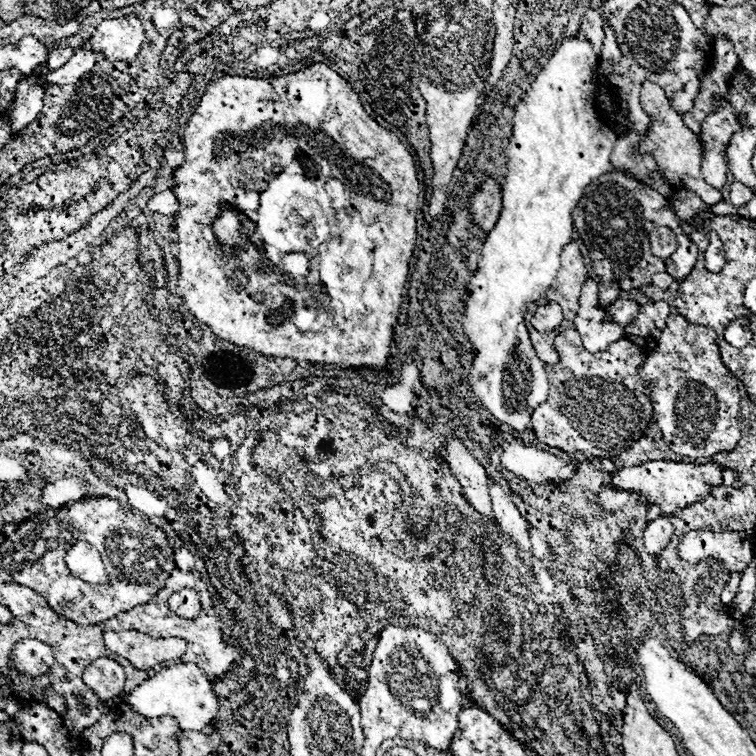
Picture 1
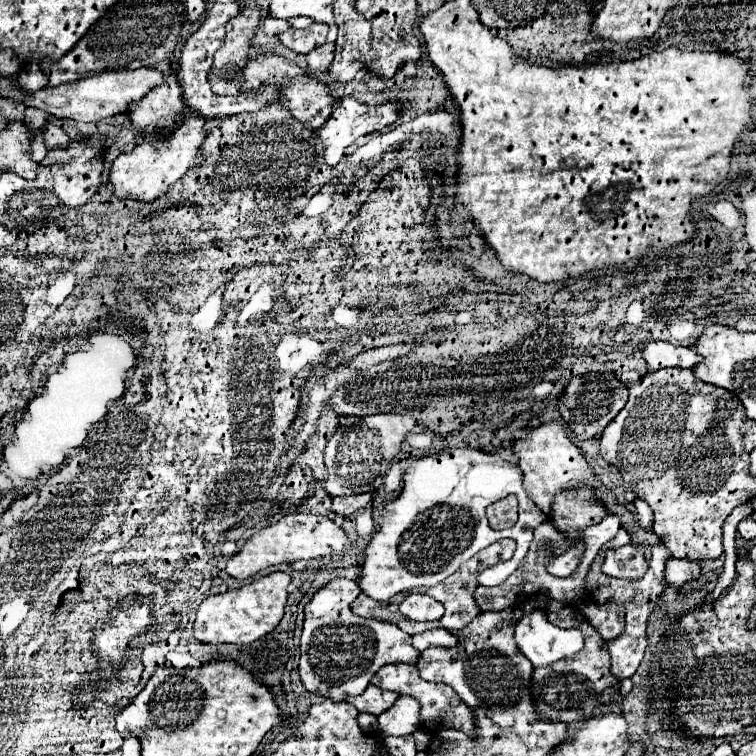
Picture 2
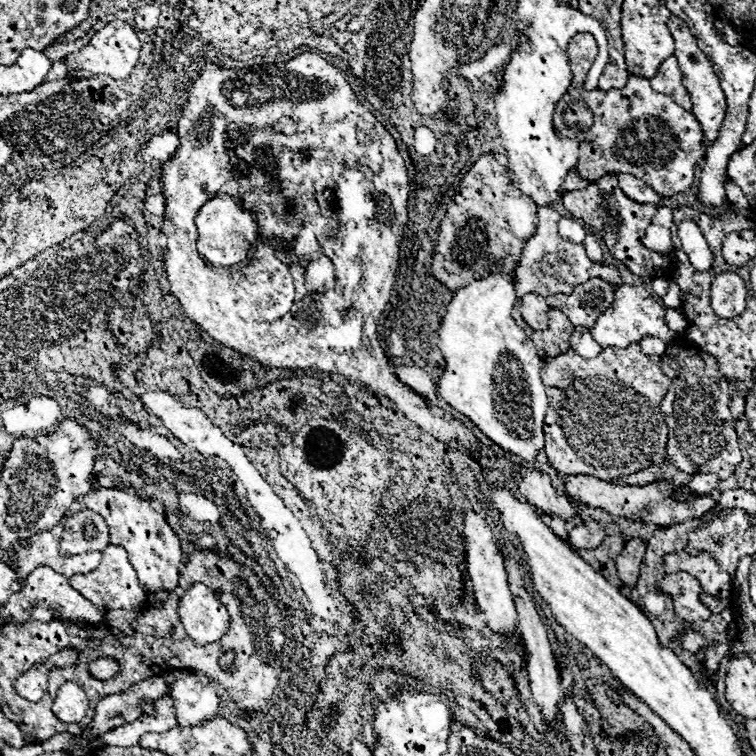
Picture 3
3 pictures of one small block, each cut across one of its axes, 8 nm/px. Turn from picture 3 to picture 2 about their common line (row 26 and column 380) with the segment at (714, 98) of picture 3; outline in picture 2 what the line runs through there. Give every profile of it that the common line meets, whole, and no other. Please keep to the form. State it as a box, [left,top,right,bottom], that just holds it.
[372,664,474,734]

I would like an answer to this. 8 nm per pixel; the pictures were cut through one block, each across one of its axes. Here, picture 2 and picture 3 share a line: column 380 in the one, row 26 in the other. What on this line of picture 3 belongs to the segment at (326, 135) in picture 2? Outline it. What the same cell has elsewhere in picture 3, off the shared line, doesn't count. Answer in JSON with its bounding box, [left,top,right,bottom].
[64,20,140,80]

